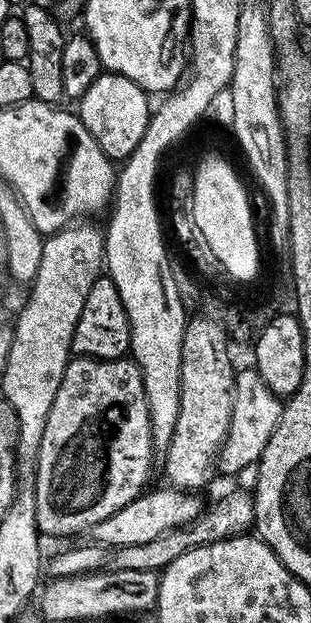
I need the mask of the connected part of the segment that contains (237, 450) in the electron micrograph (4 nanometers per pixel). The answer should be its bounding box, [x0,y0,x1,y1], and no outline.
[219,368,283,474]

